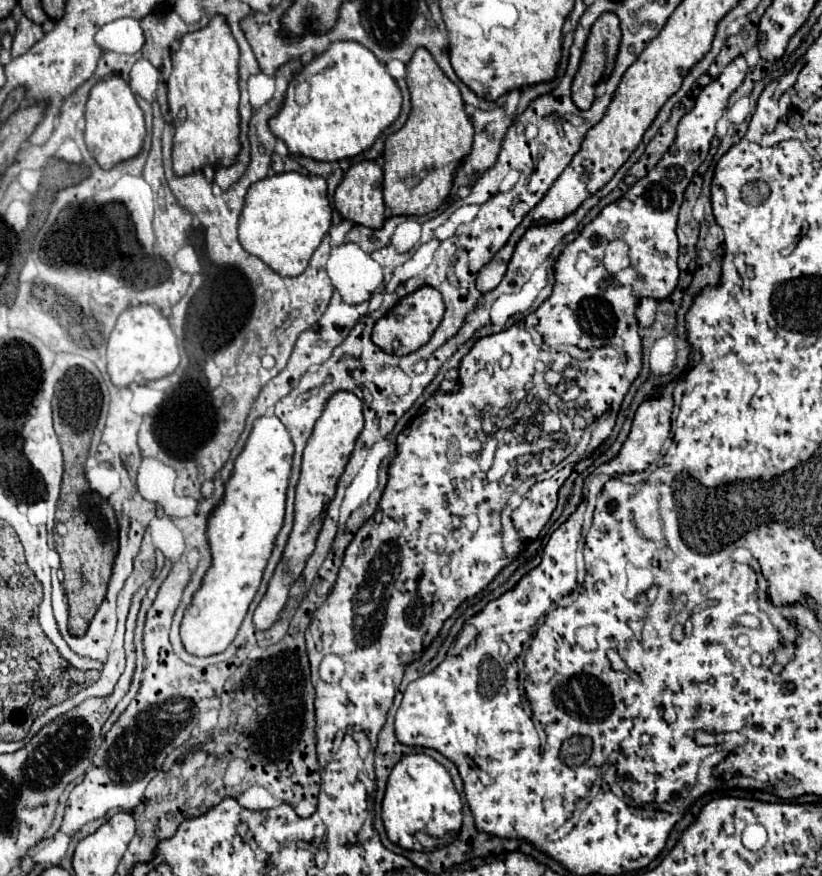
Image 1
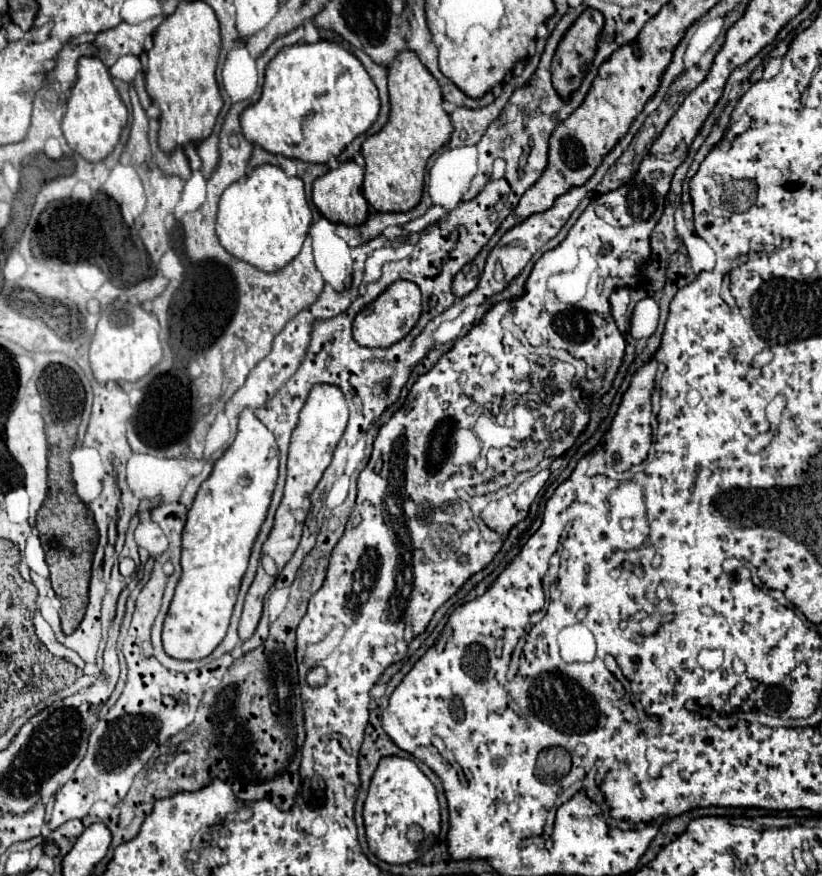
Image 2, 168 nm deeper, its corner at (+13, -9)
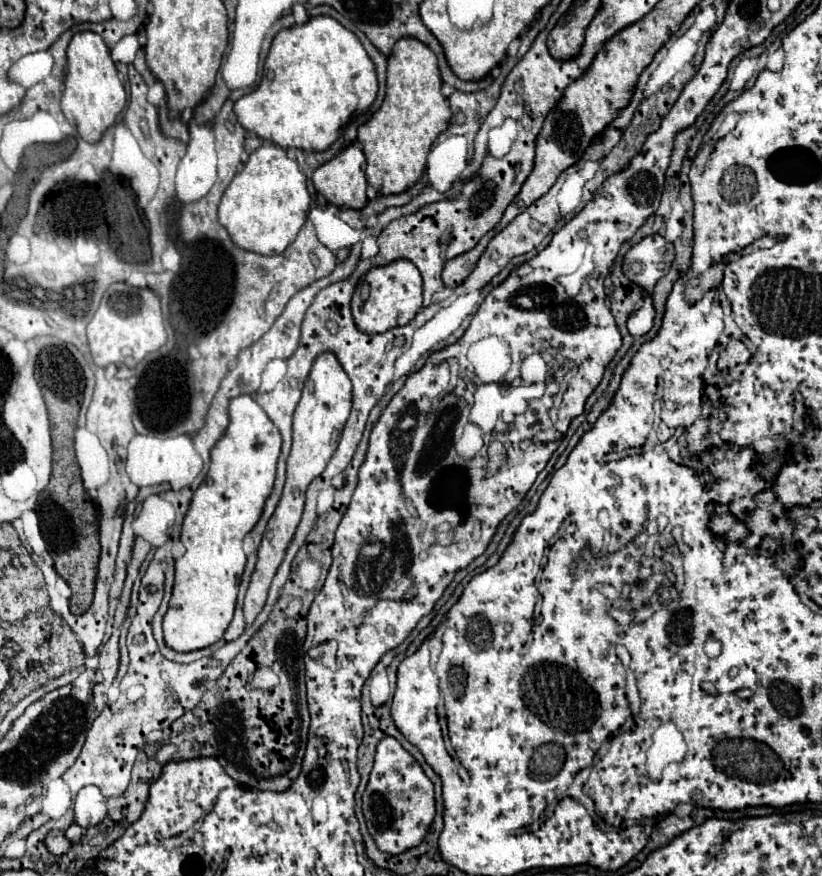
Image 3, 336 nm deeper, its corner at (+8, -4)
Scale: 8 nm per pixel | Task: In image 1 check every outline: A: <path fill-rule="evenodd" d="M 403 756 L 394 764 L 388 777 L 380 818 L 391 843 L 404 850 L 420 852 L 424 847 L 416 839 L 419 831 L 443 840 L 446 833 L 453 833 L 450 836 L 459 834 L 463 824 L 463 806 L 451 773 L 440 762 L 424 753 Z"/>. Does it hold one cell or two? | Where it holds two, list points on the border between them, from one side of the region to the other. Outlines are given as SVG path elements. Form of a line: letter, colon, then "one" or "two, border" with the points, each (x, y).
A: one

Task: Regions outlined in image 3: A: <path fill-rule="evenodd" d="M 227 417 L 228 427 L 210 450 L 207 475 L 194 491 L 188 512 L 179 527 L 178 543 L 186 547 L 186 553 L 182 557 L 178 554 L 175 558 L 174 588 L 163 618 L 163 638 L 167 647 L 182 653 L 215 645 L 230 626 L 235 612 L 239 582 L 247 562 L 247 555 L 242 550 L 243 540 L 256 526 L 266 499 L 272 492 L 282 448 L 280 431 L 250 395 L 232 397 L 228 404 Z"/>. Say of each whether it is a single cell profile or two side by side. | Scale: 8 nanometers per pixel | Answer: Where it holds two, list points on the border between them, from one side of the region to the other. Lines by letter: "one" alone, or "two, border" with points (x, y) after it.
A: one

